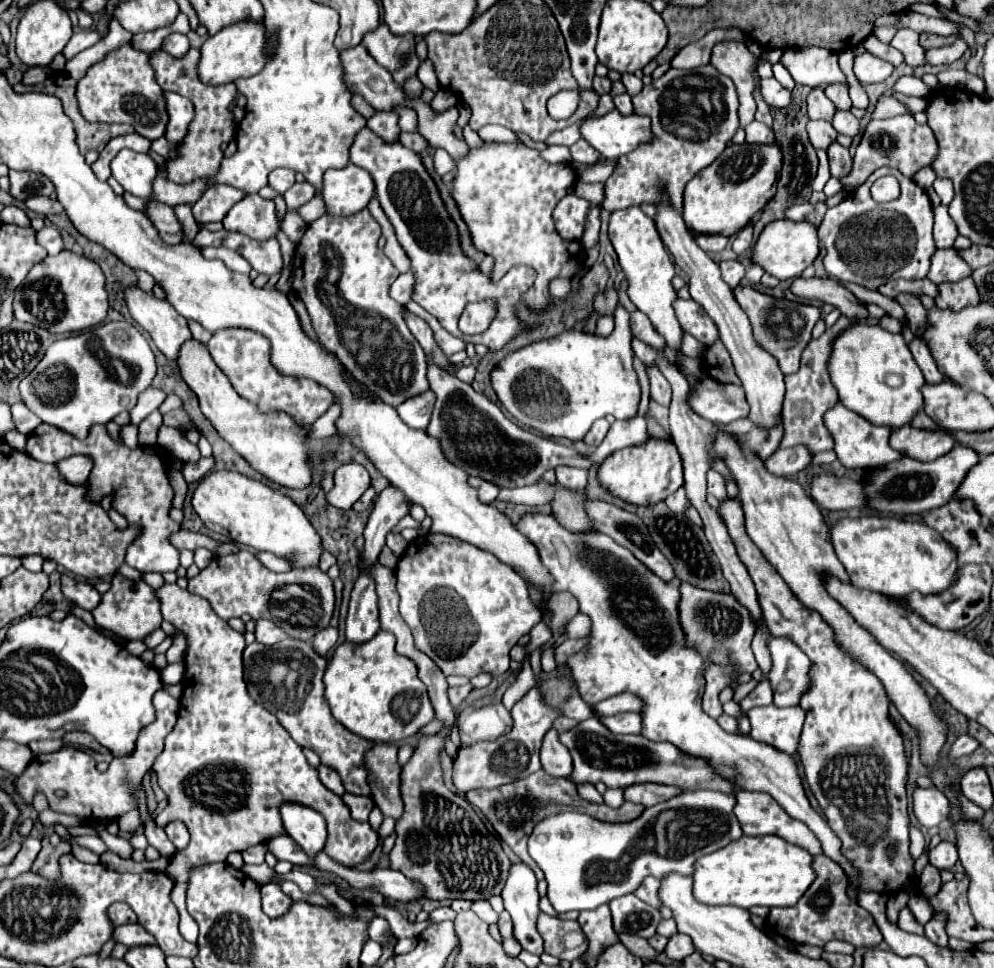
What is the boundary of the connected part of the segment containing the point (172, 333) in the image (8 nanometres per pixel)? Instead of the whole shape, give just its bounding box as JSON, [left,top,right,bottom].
[125,288,191,360]

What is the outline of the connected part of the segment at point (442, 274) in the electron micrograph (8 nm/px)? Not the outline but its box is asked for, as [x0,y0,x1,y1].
[351,130,539,350]

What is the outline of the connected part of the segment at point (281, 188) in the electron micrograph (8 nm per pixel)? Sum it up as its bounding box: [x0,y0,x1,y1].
[269,168,295,194]

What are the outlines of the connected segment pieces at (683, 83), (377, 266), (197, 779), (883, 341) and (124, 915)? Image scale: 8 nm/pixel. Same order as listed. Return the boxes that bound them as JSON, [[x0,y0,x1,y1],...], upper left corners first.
[[603,64,739,212],[293,210,429,406],[153,584,379,882],[829,322,925,428],[107,902,137,926]]

